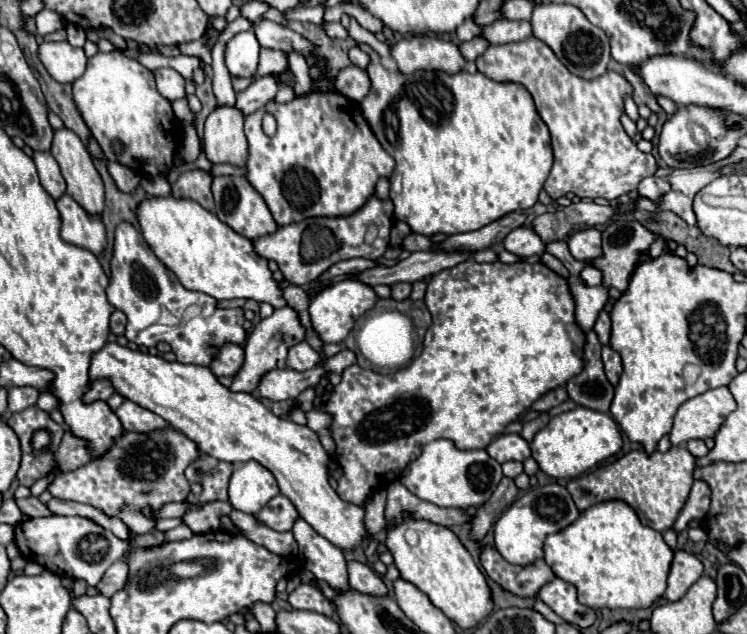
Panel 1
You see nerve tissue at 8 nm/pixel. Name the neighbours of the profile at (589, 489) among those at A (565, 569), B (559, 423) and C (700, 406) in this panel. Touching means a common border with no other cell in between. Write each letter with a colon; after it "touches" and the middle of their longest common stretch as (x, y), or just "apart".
A: touches (630, 507)
B: touches (585, 472)
C: touches (678, 445)

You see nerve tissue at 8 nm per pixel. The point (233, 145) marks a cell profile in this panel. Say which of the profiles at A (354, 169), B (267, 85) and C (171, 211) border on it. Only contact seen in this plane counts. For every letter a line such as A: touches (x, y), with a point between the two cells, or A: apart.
A: touches (246, 141)
B: touches (240, 110)
C: apart

